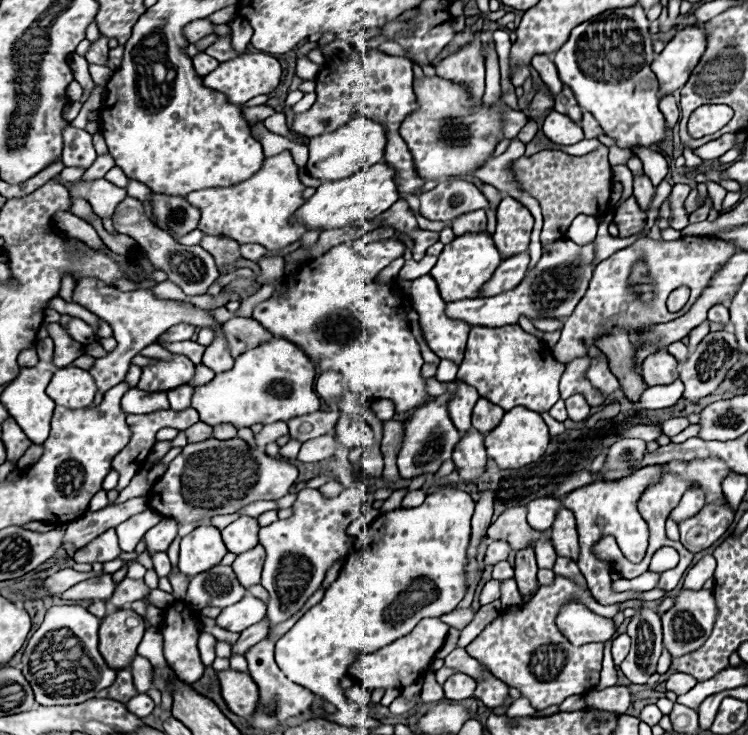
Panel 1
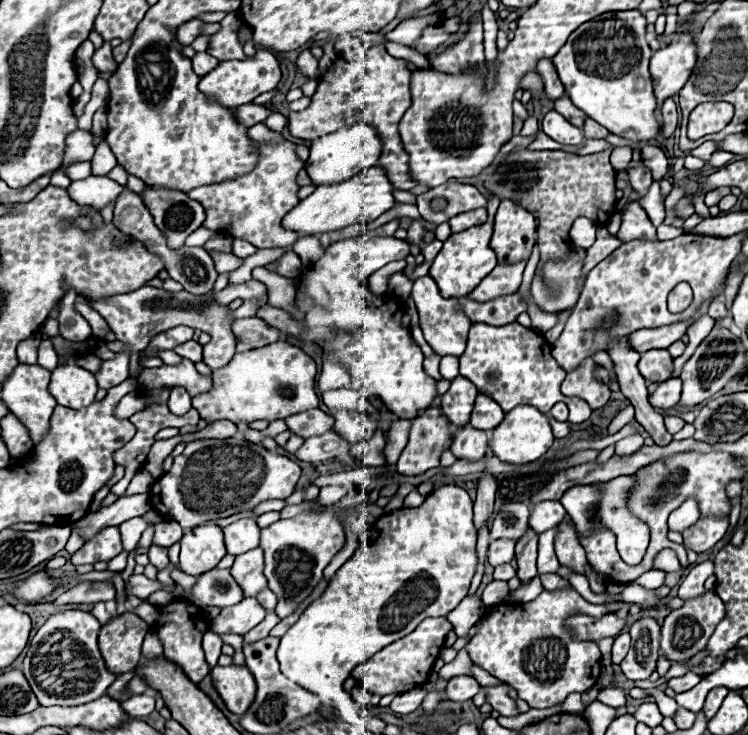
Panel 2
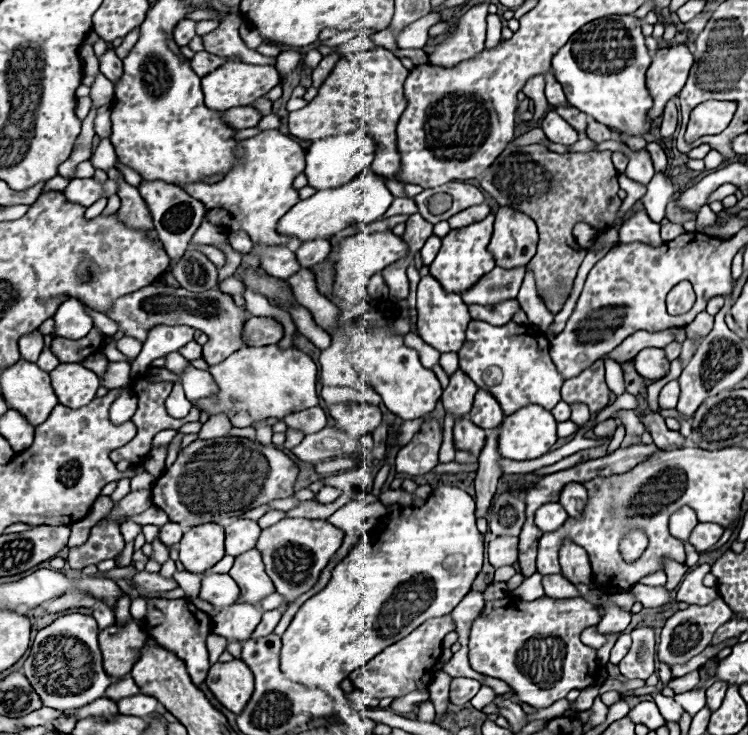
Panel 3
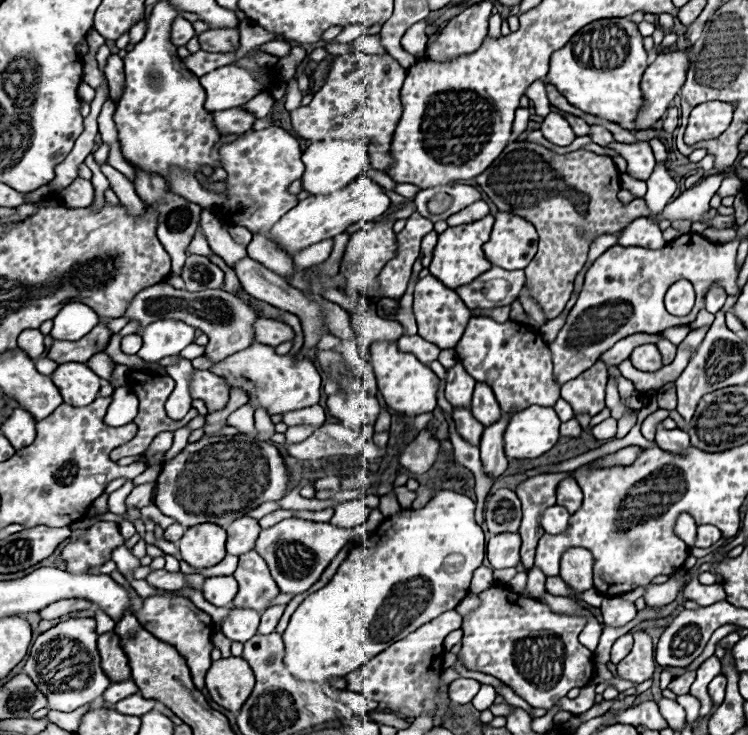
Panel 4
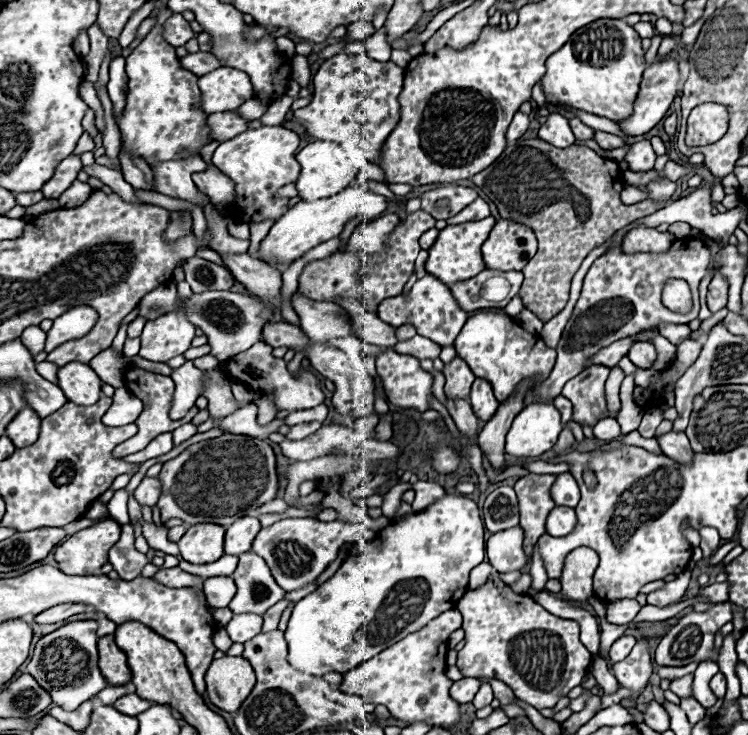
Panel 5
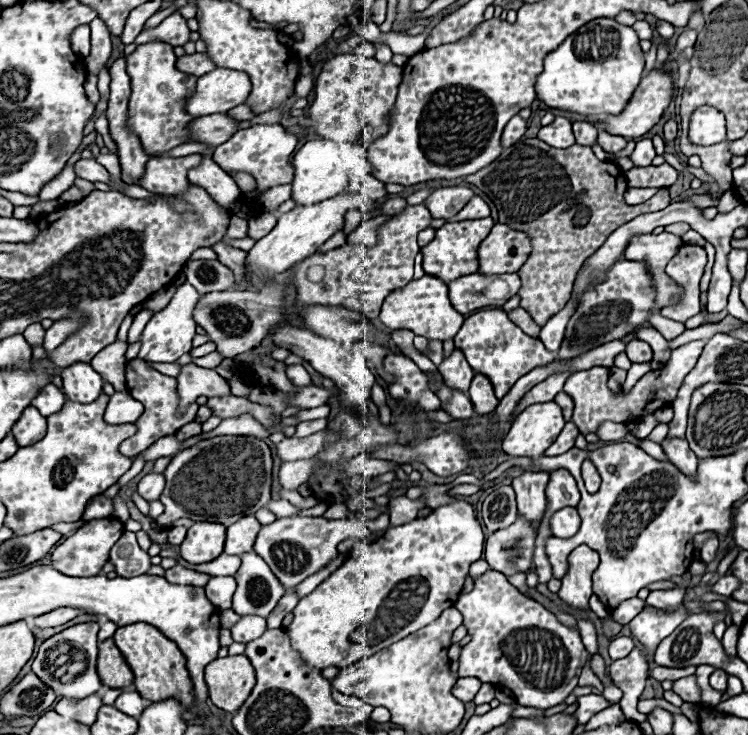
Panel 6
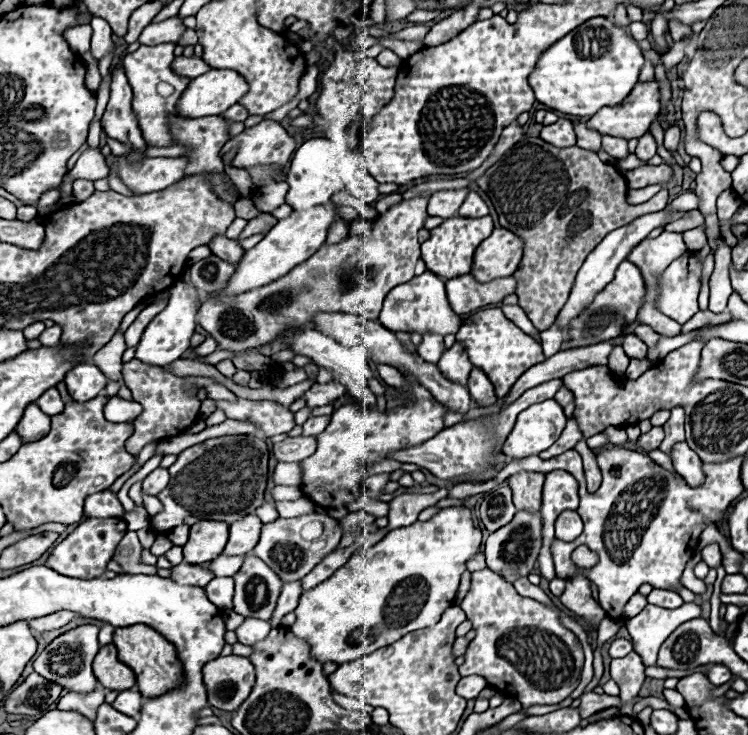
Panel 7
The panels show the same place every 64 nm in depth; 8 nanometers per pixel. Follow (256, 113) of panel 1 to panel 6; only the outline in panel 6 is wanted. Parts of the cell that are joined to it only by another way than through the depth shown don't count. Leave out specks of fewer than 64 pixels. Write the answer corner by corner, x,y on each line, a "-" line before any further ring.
228,114
202,116
192,122
192,136
196,142
208,144
212,148
224,144
234,132
238,132
238,120

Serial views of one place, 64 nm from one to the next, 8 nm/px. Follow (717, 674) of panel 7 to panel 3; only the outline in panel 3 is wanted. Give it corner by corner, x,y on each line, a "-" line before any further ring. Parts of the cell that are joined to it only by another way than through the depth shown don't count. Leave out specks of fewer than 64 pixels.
716,682
716,684
712,684
712,686
706,690
706,706
708,706
712,712
714,712
716,708
720,708
726,690
728,690
728,684
726,684
726,682

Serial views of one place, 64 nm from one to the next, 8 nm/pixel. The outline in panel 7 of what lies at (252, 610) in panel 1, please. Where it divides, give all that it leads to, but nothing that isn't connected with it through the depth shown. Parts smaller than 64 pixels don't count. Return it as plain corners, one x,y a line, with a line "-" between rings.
246,618
238,628
236,628
236,636
238,636
238,642
242,644
254,644
258,640
264,640
270,632
270,622
266,620
260,620
260,618

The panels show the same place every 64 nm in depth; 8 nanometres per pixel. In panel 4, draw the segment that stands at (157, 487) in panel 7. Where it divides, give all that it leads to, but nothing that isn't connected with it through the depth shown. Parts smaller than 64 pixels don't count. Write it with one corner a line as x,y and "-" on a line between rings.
142,484
142,486
136,486
130,496
126,498
126,506
128,508
138,508
142,510
144,506
150,506
154,502
154,492
156,492
156,484

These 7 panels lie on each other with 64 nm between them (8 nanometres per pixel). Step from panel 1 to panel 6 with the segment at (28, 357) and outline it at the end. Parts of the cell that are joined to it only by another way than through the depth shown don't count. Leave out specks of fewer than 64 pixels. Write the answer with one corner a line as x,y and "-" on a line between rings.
30,324
24,334
22,334
30,346
42,346
42,340
44,340
44,328
40,324

